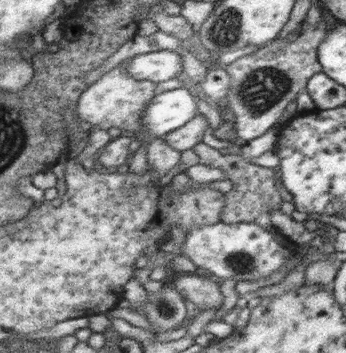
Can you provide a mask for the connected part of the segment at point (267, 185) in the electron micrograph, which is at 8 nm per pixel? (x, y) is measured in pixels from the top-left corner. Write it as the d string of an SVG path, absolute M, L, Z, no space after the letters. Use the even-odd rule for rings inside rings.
M202 144L200 146L202 164L221 168L227 174L227 180L234 184L234 188L227 193L227 203L223 210L223 220L225 223L256 223L267 231L274 230L272 220L270 220L270 210L279 209L281 197L281 186L276 183L276 170L262 165L248 166L248 161L241 156L233 154L222 154L218 148ZM240 158L240 160L238 160ZM212 160L212 162L208 162Z

